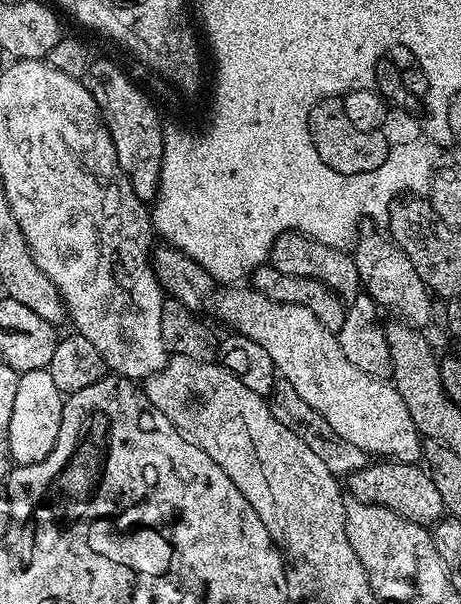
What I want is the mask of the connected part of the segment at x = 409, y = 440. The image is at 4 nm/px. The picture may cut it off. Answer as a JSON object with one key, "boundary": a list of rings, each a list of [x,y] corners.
{"boundary":[[[229,285],[222,291],[225,292],[221,296],[216,296],[218,317],[236,334],[251,337],[251,341],[263,345],[278,376],[286,379],[291,389],[295,389],[295,393],[299,393],[299,397],[303,397],[303,401],[307,401],[307,405],[311,405],[311,409],[315,409],[315,413],[319,413],[323,422],[336,435],[343,437],[343,441],[351,441],[351,445],[363,449],[370,457],[392,457],[398,463],[417,463],[422,458],[423,436],[417,430],[415,421],[411,421],[411,413],[407,413],[407,405],[403,405],[403,397],[399,397],[392,382],[373,379],[367,373],[355,369],[355,365],[343,357],[343,349],[339,349],[336,334],[327,330],[319,317],[311,313],[311,309],[273,301],[249,285]]]}

